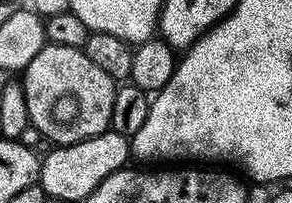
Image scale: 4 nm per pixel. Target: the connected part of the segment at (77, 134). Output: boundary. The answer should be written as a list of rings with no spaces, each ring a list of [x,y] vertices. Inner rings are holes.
[[[47,42],[40,54],[28,62],[26,71],[21,73],[20,83],[24,98],[28,98],[33,131],[47,136],[51,145],[75,144],[110,128],[116,82],[97,68],[81,48]]]

